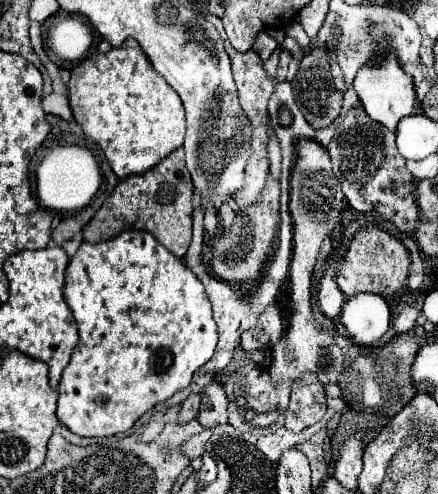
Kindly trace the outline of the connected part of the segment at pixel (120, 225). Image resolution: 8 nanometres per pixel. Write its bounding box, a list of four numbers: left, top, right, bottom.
[84,149,192,259]

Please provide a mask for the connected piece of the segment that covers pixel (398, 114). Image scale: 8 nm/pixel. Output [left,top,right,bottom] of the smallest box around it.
[354,53,418,131]

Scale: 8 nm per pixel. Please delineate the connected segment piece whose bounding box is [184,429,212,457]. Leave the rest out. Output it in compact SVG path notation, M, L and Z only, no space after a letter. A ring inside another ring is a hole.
M204 429L200 435L192 437L186 445L184 445L184 453L190 455L190 457L202 457L202 453L206 451L206 441L210 439L212 431L210 429Z

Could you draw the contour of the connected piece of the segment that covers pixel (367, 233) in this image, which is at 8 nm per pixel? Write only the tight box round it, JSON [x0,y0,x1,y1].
[338,227,410,297]

